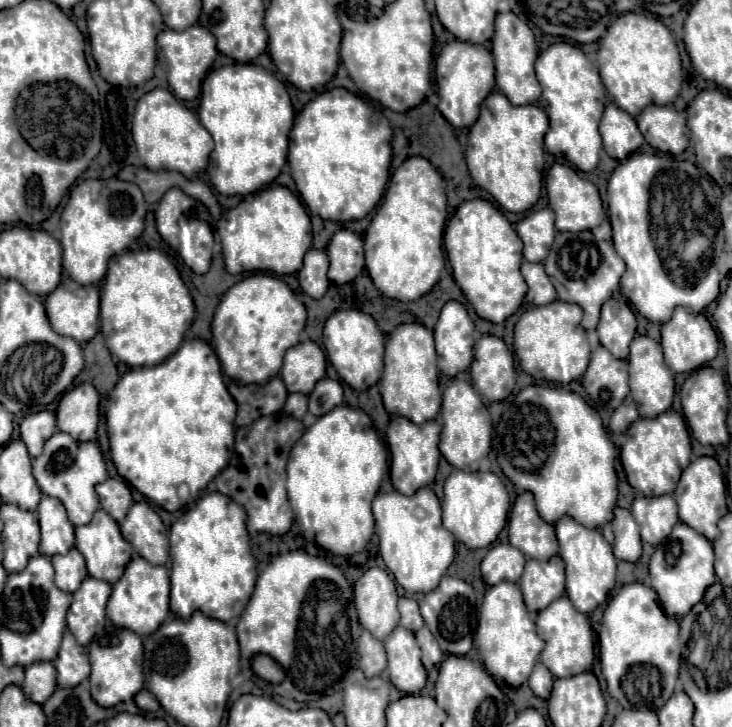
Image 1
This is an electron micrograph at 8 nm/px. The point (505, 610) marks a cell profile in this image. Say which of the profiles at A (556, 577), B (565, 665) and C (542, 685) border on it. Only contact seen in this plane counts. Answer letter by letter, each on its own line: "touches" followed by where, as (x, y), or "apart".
A: touches (523, 600)
B: touches (539, 637)
C: touches (531, 671)

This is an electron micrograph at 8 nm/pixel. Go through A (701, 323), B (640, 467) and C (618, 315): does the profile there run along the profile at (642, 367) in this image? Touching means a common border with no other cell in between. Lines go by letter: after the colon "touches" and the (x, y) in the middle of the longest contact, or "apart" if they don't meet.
A: touches (664, 359)
B: touches (654, 416)
C: touches (629, 345)

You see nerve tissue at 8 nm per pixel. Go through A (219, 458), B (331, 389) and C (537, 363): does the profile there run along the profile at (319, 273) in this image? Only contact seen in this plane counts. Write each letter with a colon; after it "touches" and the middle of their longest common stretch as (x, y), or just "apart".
A: apart
B: apart
C: apart

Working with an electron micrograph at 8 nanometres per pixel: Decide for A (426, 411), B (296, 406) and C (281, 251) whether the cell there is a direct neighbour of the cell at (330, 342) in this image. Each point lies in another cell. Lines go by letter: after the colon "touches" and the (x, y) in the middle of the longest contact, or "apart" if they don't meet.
A: touches (382, 360)
B: apart
C: apart

